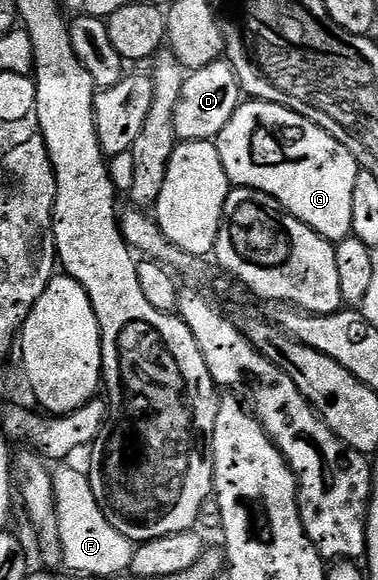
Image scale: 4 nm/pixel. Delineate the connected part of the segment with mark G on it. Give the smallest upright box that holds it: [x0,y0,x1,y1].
[216,99,360,243]

